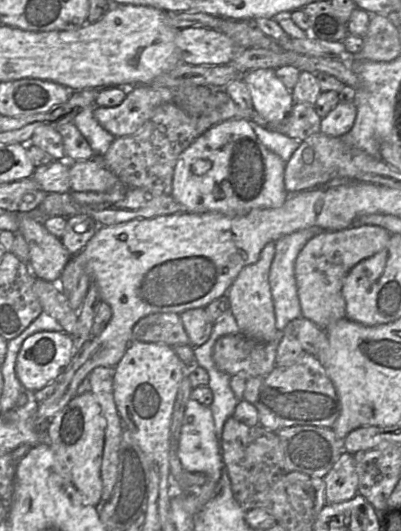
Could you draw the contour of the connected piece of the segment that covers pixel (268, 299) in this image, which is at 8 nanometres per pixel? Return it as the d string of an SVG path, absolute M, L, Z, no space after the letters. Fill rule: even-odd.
M270 242L266 244L260 253L258 261L244 267L240 271L226 294L230 301L230 310L240 329L240 333L264 343L279 339L281 335L281 332L276 328L274 306L269 285L269 272L275 256L275 243Z

